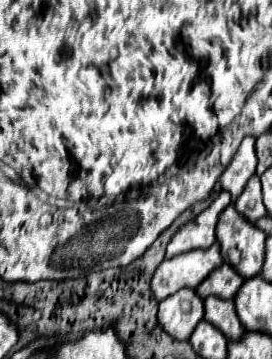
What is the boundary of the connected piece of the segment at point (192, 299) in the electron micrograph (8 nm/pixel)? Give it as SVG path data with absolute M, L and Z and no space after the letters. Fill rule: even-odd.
M183 288L159 302L159 324L177 340L187 340L203 318L203 300L191 288Z

